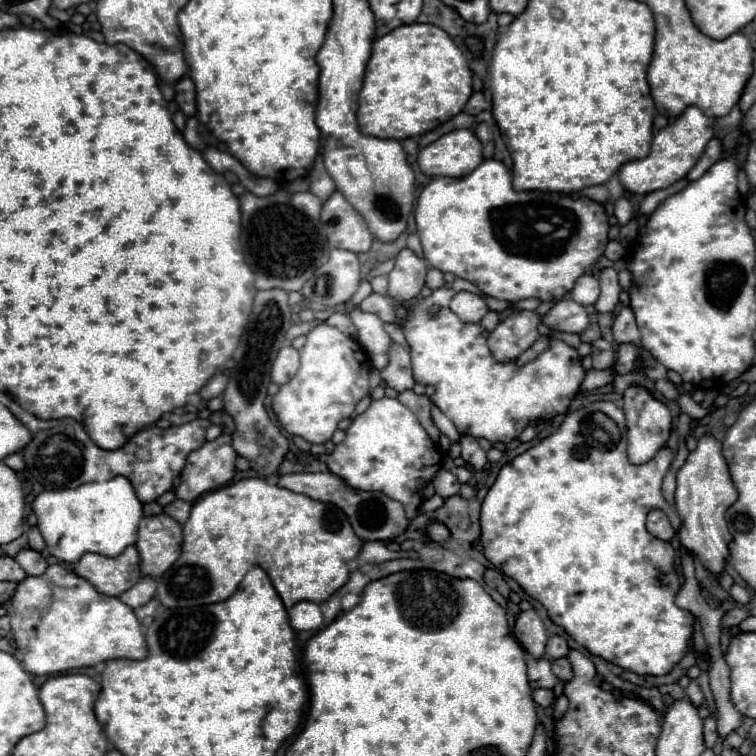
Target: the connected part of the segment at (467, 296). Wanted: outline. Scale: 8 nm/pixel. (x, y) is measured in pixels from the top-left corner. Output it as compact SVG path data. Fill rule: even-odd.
M458 292L452 298L450 308L460 316L460 320L474 322L474 324L478 324L482 316L488 312L486 302L478 294L472 294L472 292Z

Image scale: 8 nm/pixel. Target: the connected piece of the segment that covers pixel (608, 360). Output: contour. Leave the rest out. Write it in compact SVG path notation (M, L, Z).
M596 340L592 344L594 352L592 352L592 360L594 360L594 368L596 370L610 370L612 364L614 364L614 350L612 350L612 344L606 342L606 340Z

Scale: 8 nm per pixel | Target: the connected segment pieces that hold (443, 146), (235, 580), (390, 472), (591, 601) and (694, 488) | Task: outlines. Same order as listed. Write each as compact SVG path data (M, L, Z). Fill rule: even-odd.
M470 130L448 132L418 154L418 166L426 176L468 176L480 162L482 144Z
M244 478L236 484L228 484L214 492L204 494L194 502L188 522L184 524L182 554L172 568L158 578L156 598L166 608L186 608L222 602L232 596L242 582L244 574L252 566L260 566L270 576L276 592L286 608L292 608L300 600L324 602L348 580L348 562L358 556L362 540L352 532L352 526L344 512L328 502L312 500L304 494L296 494L264 478Z
M396 398L372 400L366 412L354 418L346 430L344 442L326 458L332 474L346 480L358 490L384 492L392 500L404 504L406 516L412 520L422 504L422 490L440 470L442 456L434 444L430 444L426 430L420 426L416 416L400 404Z
M570 412L566 416L566 420L562 422L562 426L552 436L544 438L534 448L530 448L524 454L516 456L512 462L508 462L500 470L496 482L492 484L492 488L488 490L488 494L486 494L484 502L482 502L482 516L480 516L482 536L480 536L480 542L482 542L482 548L484 548L484 556L498 570L502 570L506 576L516 580L528 596L536 598L548 610L550 620L556 626L564 628L590 654L600 656L600 658L616 664L616 666L620 666L620 668L626 668L626 670L642 674L642 676L668 674L674 668L674 664L680 662L680 658L684 656L684 652L688 648L688 642L690 642L690 636L692 636L692 626L694 626L694 616L688 610L682 610L682 608L678 608L674 604L674 596L680 590L680 578L678 578L678 574L674 570L674 558L677 557L677 552L676 550L674 552L670 542L658 540L652 534L648 534L646 516L654 508L660 508L660 510L668 508L666 500L662 498L660 486L662 486L664 474L668 472L668 468L670 468L670 464L674 460L674 452L664 448L664 450L660 450L656 454L656 460L634 466L634 464L630 464L630 460L626 456L626 436L624 436L624 432L622 432L622 440L618 442L618 446L614 450L600 452L600 450L594 450L594 448L586 446L578 430L580 430L580 418L574 412Z
M702 436L698 440L698 448L690 452L686 464L678 470L678 488L676 488L676 510L682 520L680 526L680 542L690 548L692 554L710 570L716 578L724 572L726 558L730 556L732 534L726 524L726 510L738 498L736 488L730 480L726 460L720 452L718 442L712 436Z

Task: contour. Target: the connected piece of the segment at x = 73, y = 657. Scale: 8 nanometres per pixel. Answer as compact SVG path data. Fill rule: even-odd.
M52 564L46 568L42 576L28 576L24 578L24 582L18 584L12 596L10 620L12 620L12 638L18 646L18 652L22 654L22 666L26 672L32 672L36 676L96 666L98 662L114 658L142 660L148 654L140 622L134 616L132 608L120 602L116 596L98 594L92 588L92 584L88 584L84 578L76 576L74 572L66 570L60 564Z

